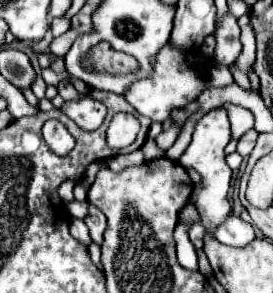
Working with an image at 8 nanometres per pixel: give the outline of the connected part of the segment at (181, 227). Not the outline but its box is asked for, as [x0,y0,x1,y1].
[174,223,198,269]

